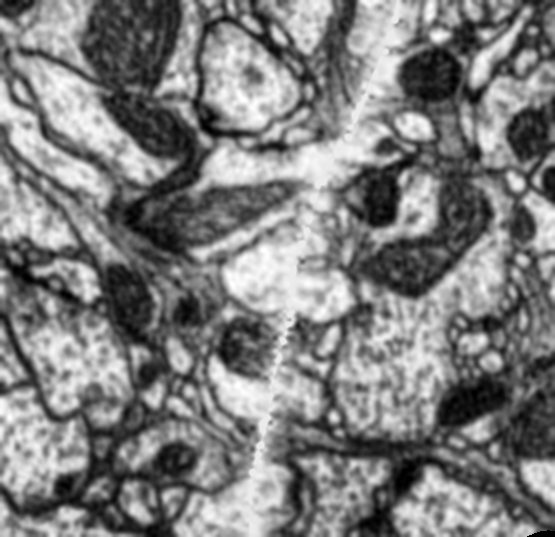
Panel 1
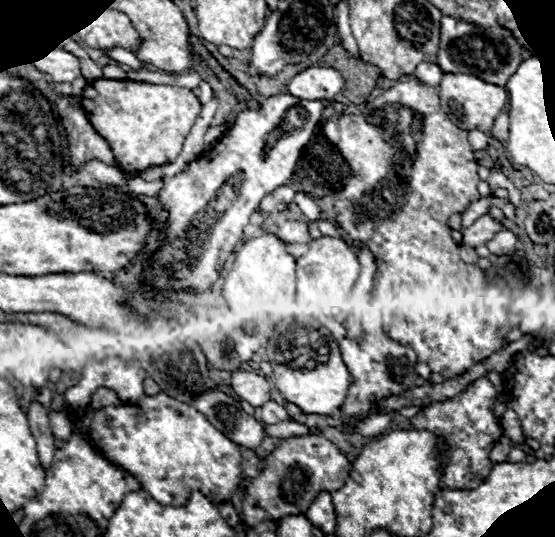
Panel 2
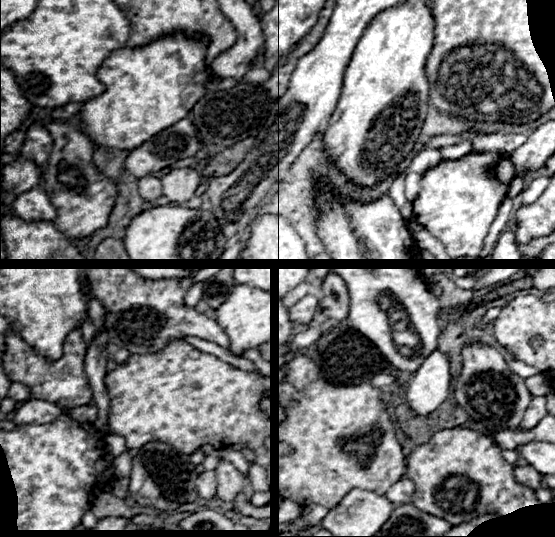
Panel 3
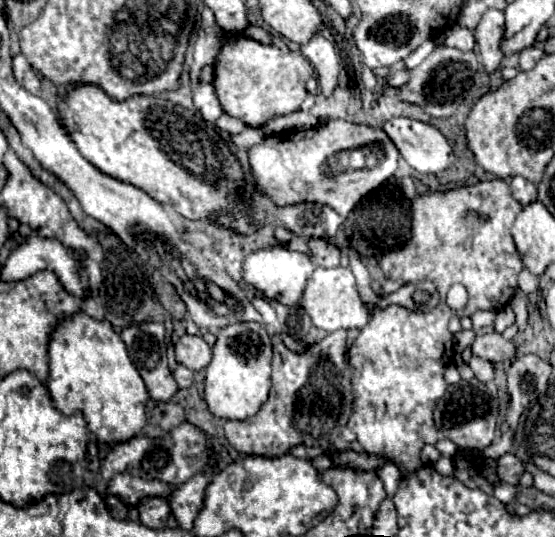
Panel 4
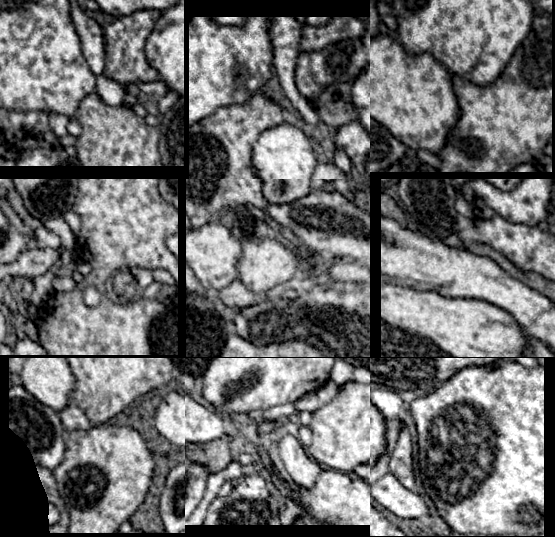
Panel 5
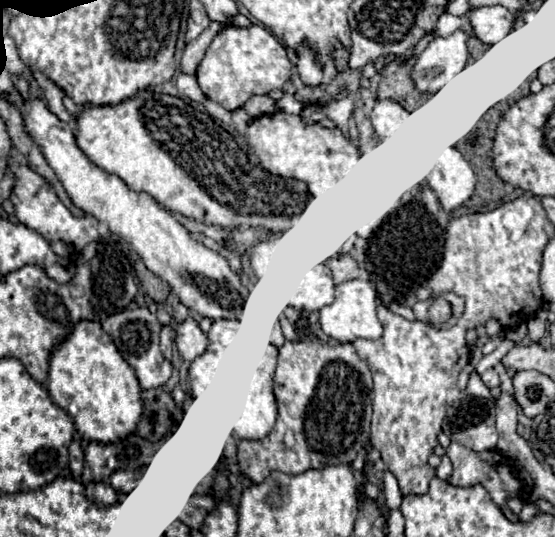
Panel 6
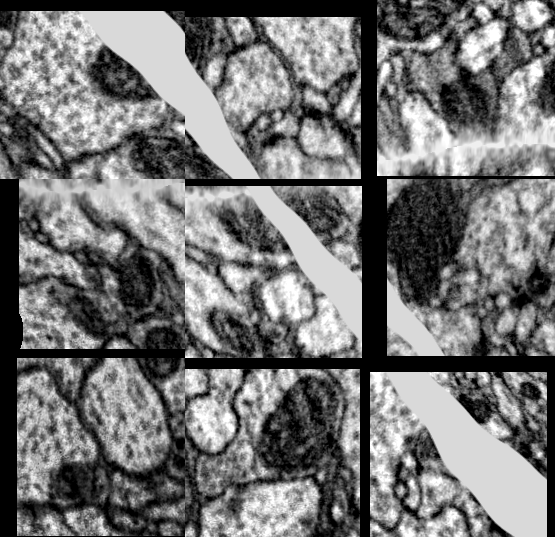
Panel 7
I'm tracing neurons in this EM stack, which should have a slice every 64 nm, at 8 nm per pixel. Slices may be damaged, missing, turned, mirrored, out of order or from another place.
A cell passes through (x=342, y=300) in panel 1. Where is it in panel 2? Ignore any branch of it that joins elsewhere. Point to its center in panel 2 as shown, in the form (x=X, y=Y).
(x=326, y=274)

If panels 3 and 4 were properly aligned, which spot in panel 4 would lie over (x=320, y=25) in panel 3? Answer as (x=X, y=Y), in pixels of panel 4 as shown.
(x=56, y=186)

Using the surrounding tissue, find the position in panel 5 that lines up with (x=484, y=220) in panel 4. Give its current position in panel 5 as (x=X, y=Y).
(x=107, y=377)

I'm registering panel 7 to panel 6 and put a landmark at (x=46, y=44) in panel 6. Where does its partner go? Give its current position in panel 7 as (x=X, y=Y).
(x=22, y=87)

